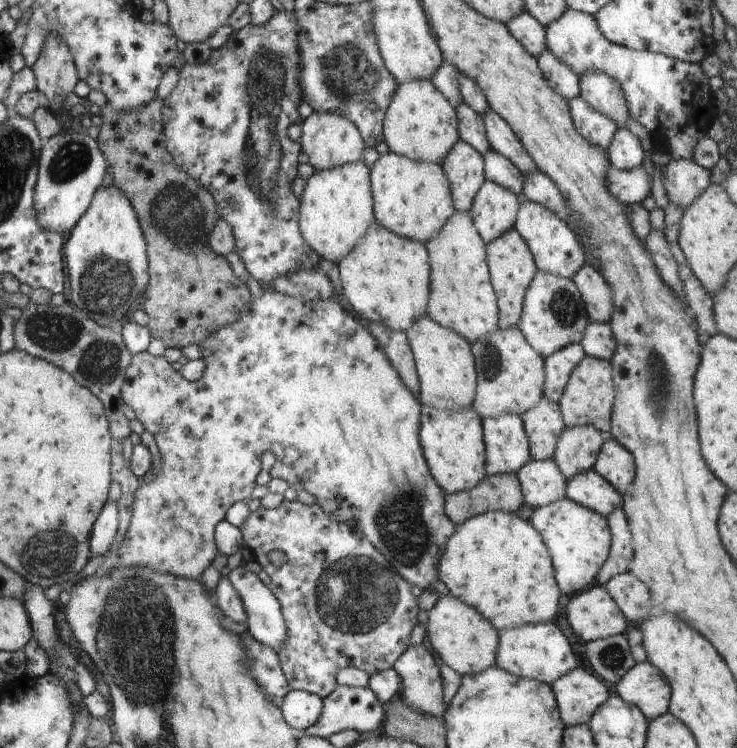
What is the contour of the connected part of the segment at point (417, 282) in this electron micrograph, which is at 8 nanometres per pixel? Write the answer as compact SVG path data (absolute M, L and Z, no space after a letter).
M374 219L368 232L337 267L342 281L342 298L348 298L350 306L361 318L406 332L427 314L430 265L425 244L396 236Z

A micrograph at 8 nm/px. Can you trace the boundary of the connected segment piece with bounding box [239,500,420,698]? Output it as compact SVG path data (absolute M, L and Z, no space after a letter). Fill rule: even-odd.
M284 500L277 508L266 509L260 506L257 510L250 512L245 523L239 529L244 538L244 546L249 548L253 553L254 560L270 576L270 584L267 587L280 603L282 618L284 618L284 624L286 624L286 642L276 650L276 654L278 655L282 672L286 677L289 690L311 692L312 694L326 698L338 685L336 674L342 668L346 668L346 666L358 668L364 670L364 672L368 672L371 677L376 672L392 668L398 657L409 647L410 633L418 623L418 613L420 611L418 598L412 594L413 586L410 586L402 576L399 576L398 572L390 566L386 557L382 556L382 553L378 552L378 549L374 548L374 545L370 544L370 541L362 536L362 532L358 532L358 526L354 526L354 524L342 524L342 522L334 520L334 516L322 512L322 508L316 503L305 505L300 503L300 501ZM274 550L278 550L286 556L286 564L283 564L280 568L274 566L269 559L270 552L274 552Z

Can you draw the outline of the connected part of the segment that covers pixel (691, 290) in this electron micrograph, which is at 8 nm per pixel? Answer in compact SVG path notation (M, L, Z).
M687 262L679 264L678 276L682 279L684 297L693 312L697 326L706 331L710 337L720 334L714 320L713 298L698 282L698 278L694 276L694 272L690 270Z

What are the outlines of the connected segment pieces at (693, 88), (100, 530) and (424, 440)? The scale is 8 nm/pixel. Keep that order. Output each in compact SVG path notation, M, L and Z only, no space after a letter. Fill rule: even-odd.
M567 8L554 24L547 26L545 34L547 49L576 76L604 72L616 80L624 92L630 118L647 128L655 143L670 153L672 160L693 160L694 146L698 144L700 132L706 126L706 118L700 116L700 106L711 91L708 88L710 78L699 64L614 44L602 36L591 14L571 8Z
M107 500L92 528L90 537L90 557L100 556L108 552L118 534L119 512L117 502Z
M423 405L421 408L420 446L432 478L446 495L468 492L486 478L486 454L481 419L473 408L438 410L430 405Z

